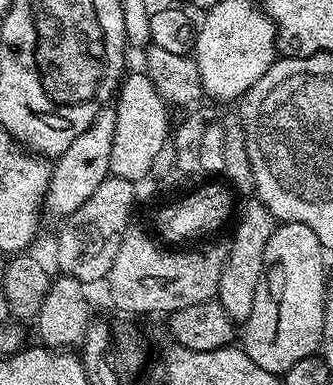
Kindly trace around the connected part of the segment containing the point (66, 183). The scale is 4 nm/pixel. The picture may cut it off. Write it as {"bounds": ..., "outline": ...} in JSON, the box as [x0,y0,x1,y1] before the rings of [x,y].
{"bounds":[44,107,116,219],"outline":[[[104,107],[89,127],[72,139],[72,147],[56,158],[44,202],[45,212],[49,216],[51,213],[57,219],[65,219],[69,213],[76,211],[76,207],[80,207],[80,203],[84,203],[84,199],[92,196],[92,191],[96,191],[106,177],[111,176],[112,135],[116,135],[116,111],[113,107]]]}

